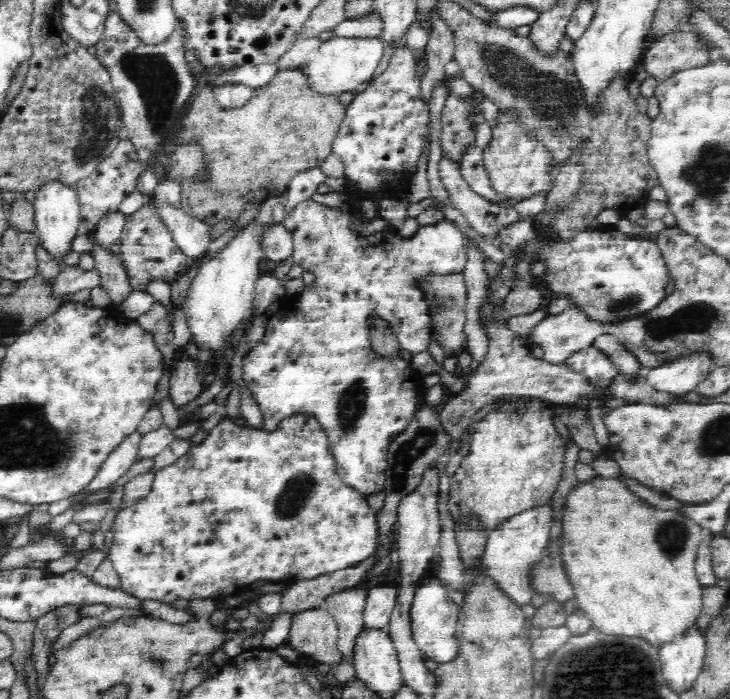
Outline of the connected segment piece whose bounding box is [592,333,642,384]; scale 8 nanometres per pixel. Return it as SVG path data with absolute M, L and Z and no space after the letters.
M602 334L592 342L593 347L603 352L617 368L618 374L628 383L636 384L642 363L624 348L612 334Z

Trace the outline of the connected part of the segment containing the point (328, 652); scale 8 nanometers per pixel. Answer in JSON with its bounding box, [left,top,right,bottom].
[285,608,343,670]

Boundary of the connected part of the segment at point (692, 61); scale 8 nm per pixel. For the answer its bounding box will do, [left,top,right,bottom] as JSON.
[640,32,710,82]

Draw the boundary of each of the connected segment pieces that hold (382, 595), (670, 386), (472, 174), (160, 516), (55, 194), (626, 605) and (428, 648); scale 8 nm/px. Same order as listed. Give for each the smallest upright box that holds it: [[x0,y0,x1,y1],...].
[[363,584,397,631],[646,349,713,397],[460,144,523,204],[109,413,377,604],[33,180,81,263],[562,476,712,650],[410,577,459,664]]

